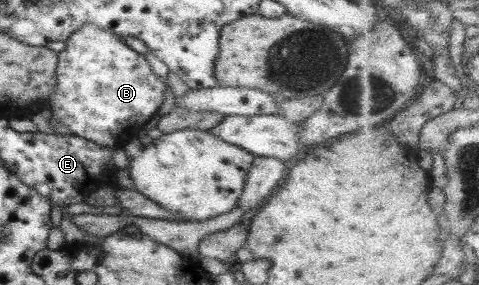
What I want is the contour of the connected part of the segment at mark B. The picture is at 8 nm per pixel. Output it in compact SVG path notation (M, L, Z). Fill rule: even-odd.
M84 23L74 30L64 41L64 49L57 52L55 67L56 89L48 101L49 125L65 125L72 135L102 147L114 149L141 135L145 123L156 114L164 101L166 84L150 70L142 54L128 48L124 42L110 31L98 29L92 23Z

